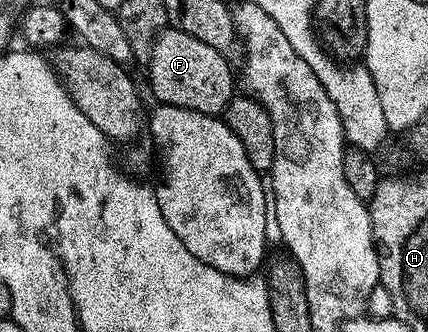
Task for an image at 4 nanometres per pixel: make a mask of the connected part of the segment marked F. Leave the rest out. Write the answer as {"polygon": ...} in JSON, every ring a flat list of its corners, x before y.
{"polygon":[[168,26,156,38,152,60,146,65,145,72,151,79,151,92,158,103,219,116,226,113,227,104,236,91,227,59,224,53,213,50,213,46,193,38,193,34,185,34,180,28]]}

